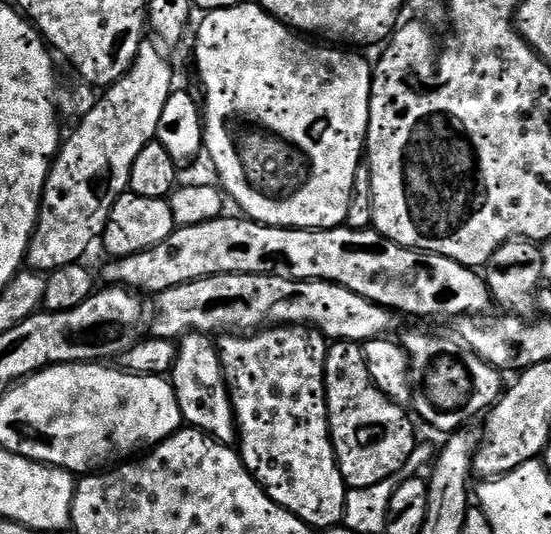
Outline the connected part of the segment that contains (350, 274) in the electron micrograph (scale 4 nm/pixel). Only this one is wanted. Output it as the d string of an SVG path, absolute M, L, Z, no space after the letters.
M220 217L207 220L203 224L176 226L175 231L169 233L165 241L161 241L161 245L125 259L112 258L107 261L111 263L103 267L104 284L118 285L132 292L154 297L165 289L173 289L177 285L214 275L272 275L286 279L319 279L323 283L336 283L400 316L420 315L423 319L454 321L464 315L486 316L486 311L493 307L487 280L476 268L466 267L437 253L402 247L386 239L380 231L353 229L346 225L320 231L303 231L300 227L270 227L264 223L254 223L246 217L238 218Z

